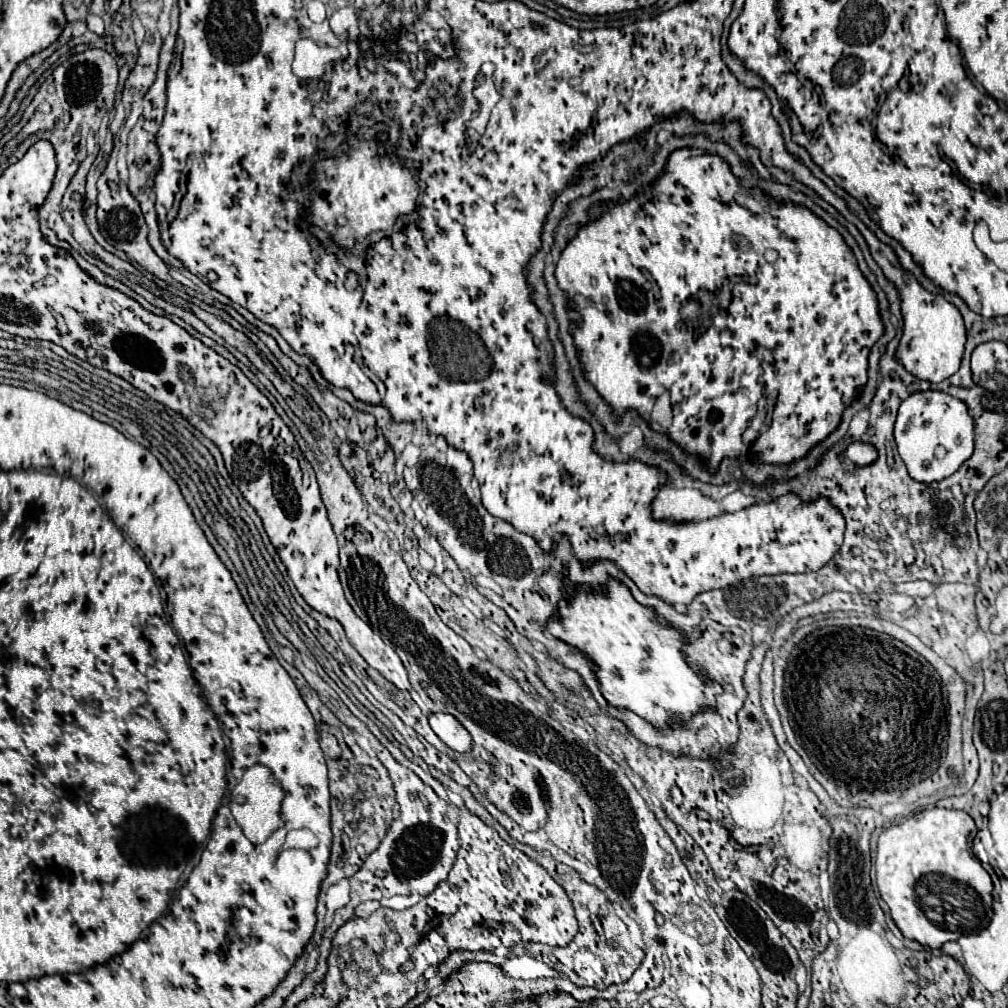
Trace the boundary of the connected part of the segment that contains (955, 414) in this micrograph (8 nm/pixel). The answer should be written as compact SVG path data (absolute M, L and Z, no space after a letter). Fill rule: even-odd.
M922 391L902 401L894 437L910 477L922 483L934 483L950 477L974 453L974 419L964 401L942 391Z

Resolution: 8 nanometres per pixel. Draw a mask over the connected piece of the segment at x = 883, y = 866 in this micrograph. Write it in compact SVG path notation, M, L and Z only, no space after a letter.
M934 807L880 833L876 885L906 939L940 949L946 941L956 941L970 931L978 933L990 923L992 879L970 851L968 835L974 829L968 813Z

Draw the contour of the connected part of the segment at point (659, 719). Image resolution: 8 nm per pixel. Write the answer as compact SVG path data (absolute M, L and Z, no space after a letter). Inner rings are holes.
M616 581L608 583L608 597L580 591L570 605L560 603L560 621L550 621L548 631L590 655L600 667L596 677L610 705L630 707L656 727L664 727L668 717L690 719L696 711L714 707L716 695L722 693L718 683L706 685L686 665L680 633L660 627L652 611L638 605L630 591Z

